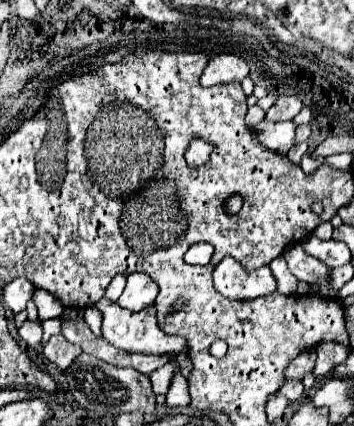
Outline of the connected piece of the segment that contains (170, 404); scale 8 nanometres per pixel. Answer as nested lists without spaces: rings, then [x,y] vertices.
[[[179,370],[175,372],[175,378],[173,378],[173,384],[167,392],[167,402],[165,404],[167,404],[167,408],[179,408],[179,406],[189,406],[191,404],[187,380],[181,376]]]

